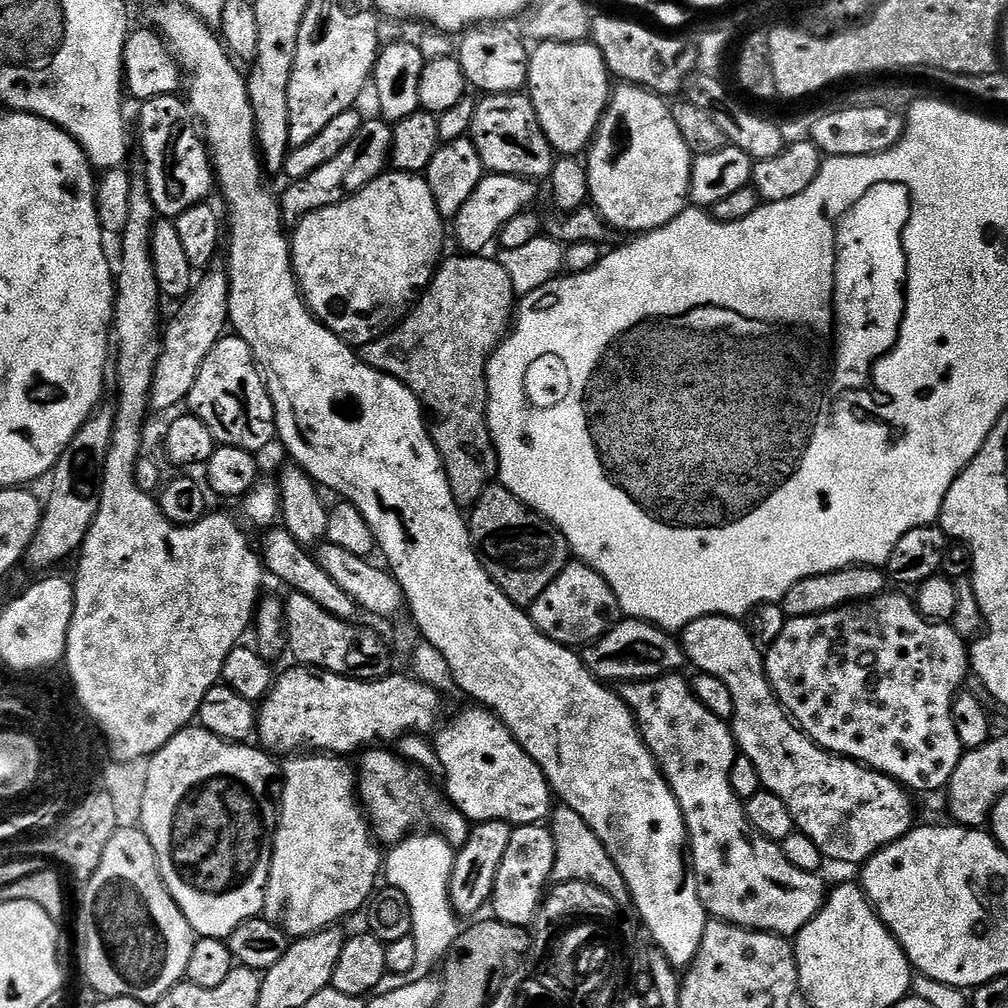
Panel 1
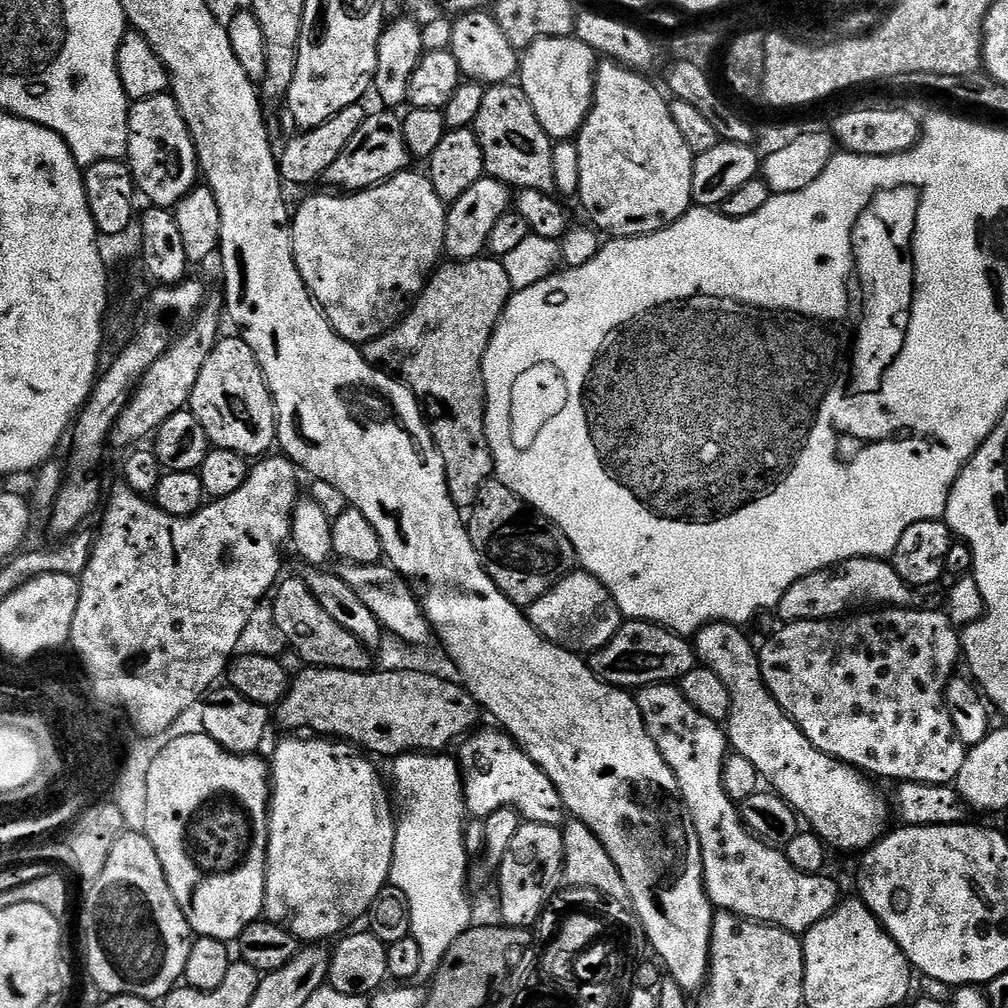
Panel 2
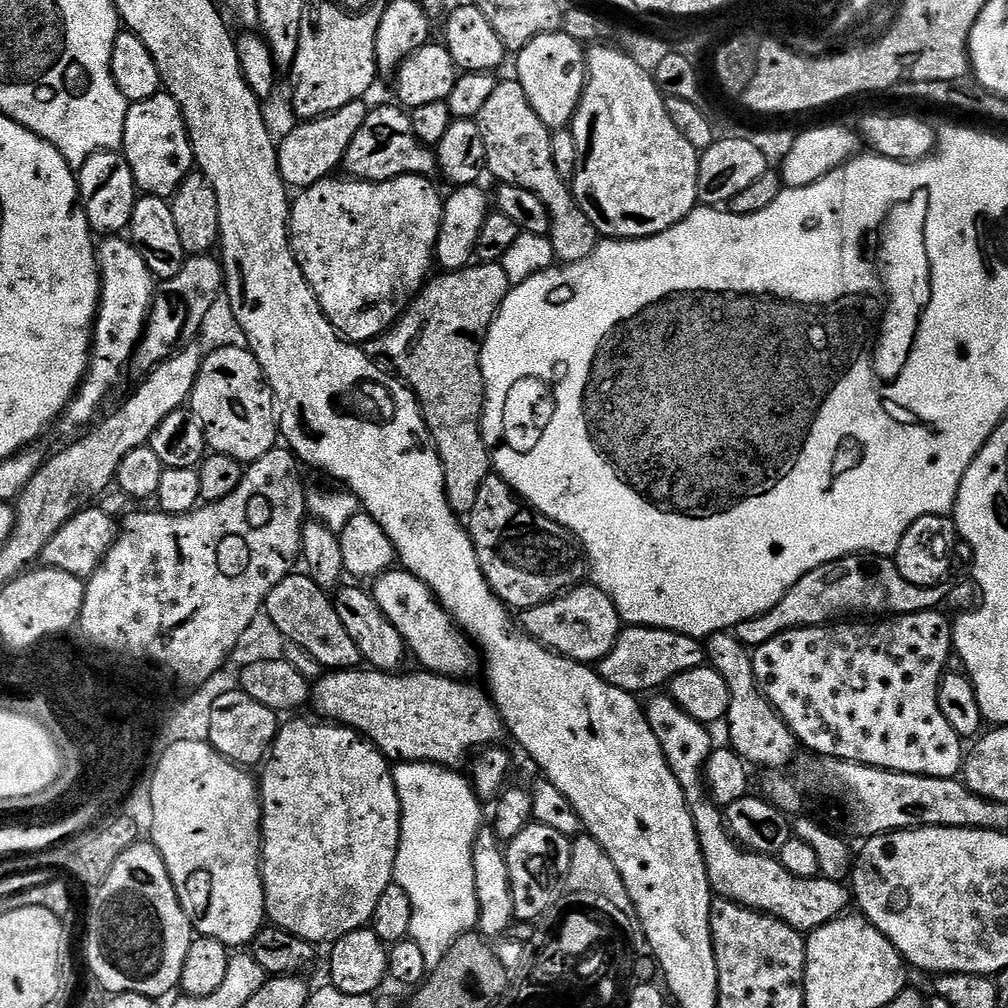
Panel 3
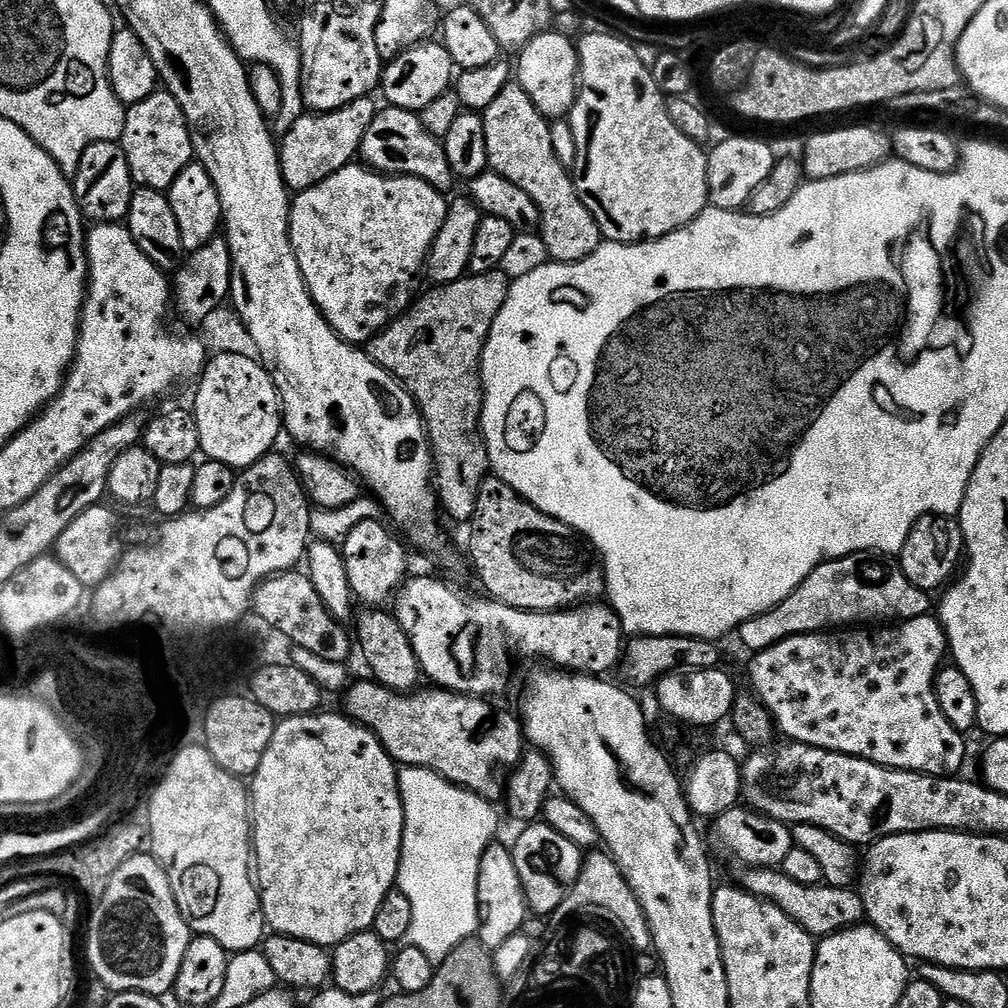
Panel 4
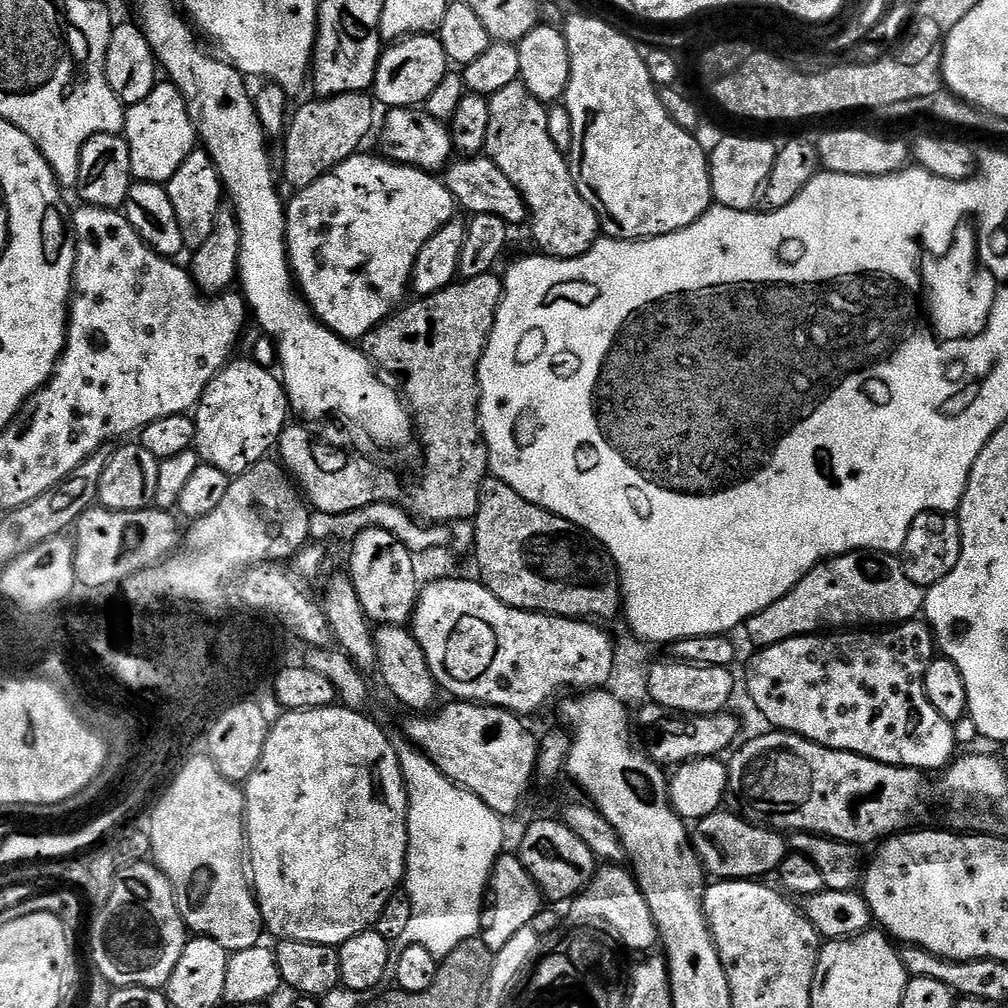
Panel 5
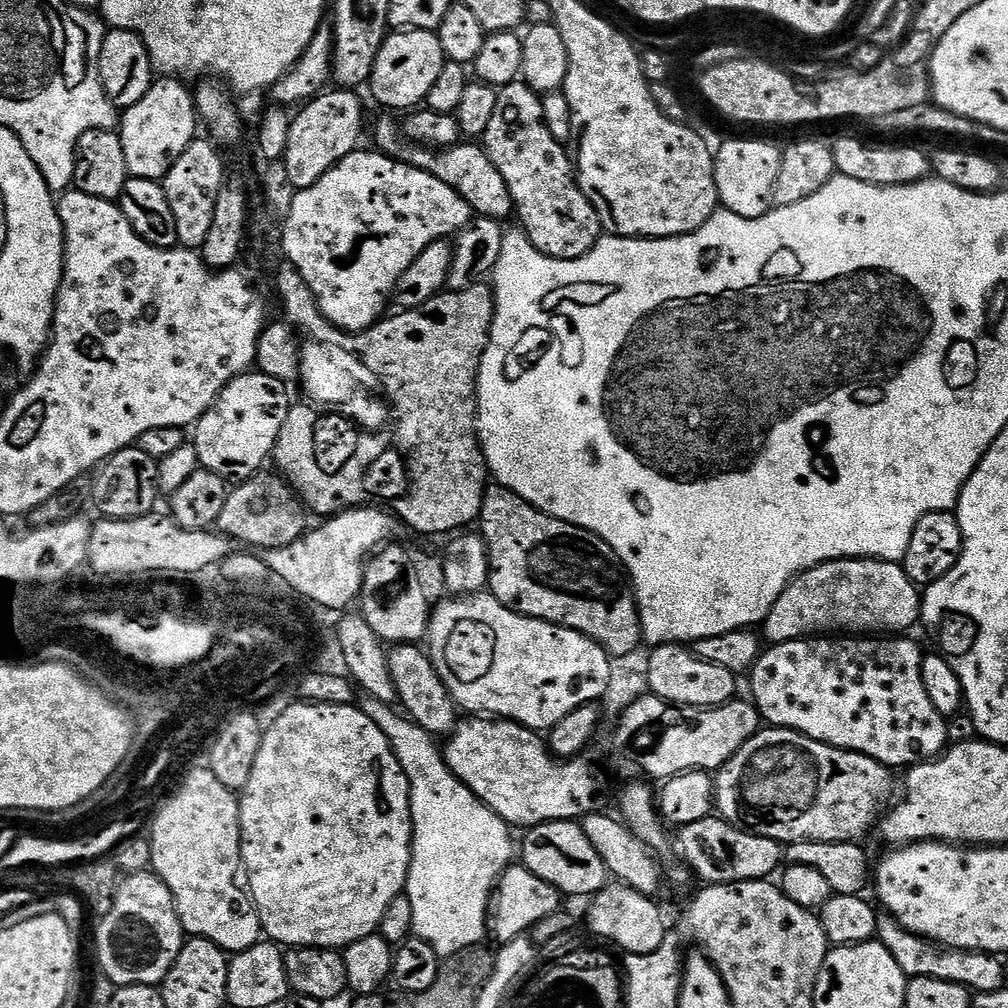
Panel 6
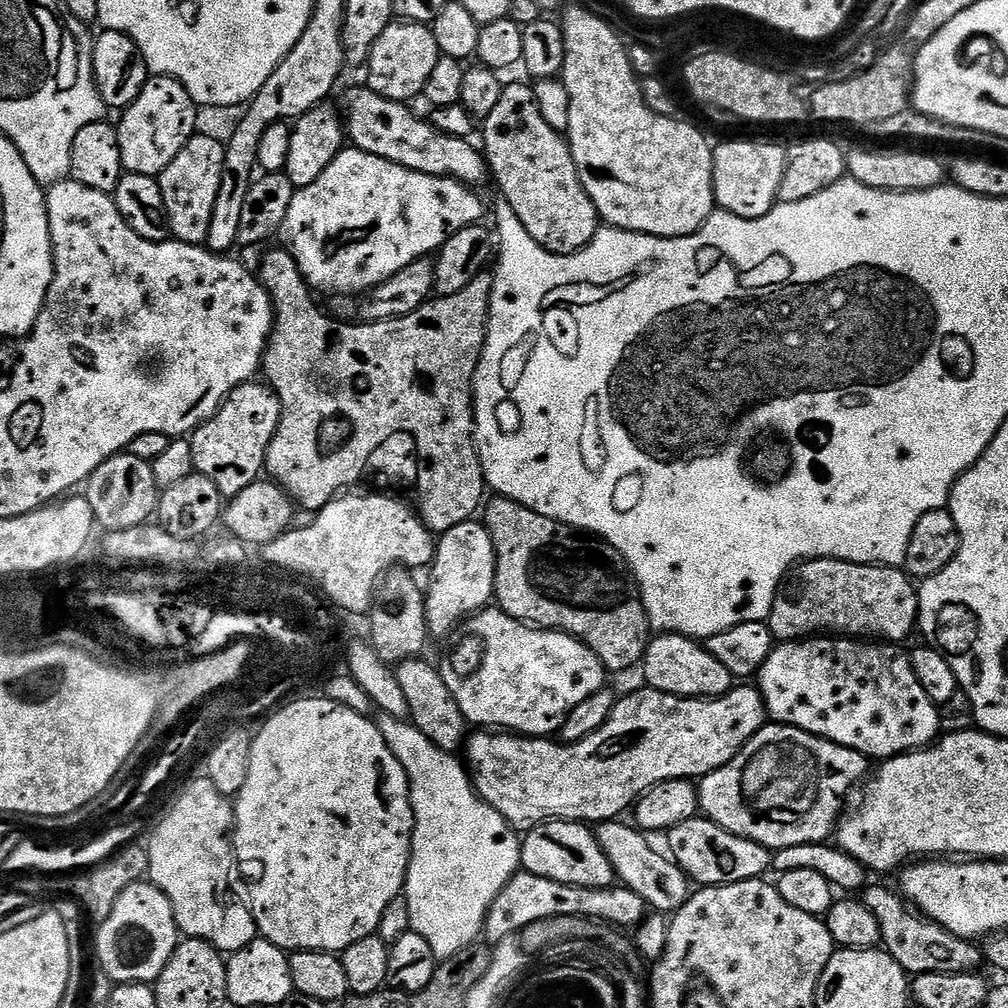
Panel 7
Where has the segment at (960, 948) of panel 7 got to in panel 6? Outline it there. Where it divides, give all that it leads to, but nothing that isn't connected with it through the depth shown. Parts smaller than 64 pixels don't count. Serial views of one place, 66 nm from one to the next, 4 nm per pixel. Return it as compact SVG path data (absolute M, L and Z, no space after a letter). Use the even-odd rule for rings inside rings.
M881 911L876 917L875 939L886 950L890 950L894 962L902 966L904 975L933 976L942 978L946 982L958 982L966 986L969 992L996 992L1005 987L1004 964L999 955L990 952L964 952L960 948L946 948L942 944L934 944L931 940L925 940L917 932L911 932L902 927L889 912Z

